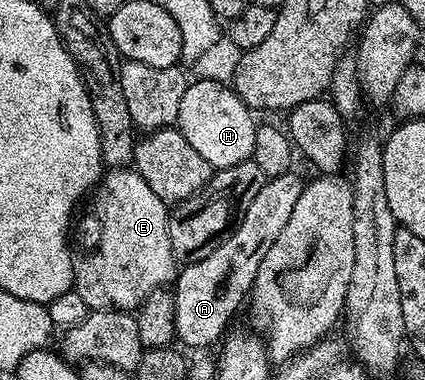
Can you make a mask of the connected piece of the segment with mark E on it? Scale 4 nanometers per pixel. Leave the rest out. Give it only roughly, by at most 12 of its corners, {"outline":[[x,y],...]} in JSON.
{"outline":[[128,166],[105,171],[100,241],[75,265],[89,310],[171,285],[170,208]]}

